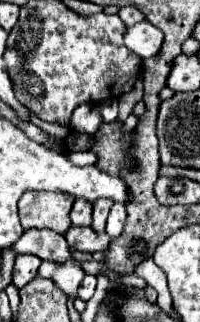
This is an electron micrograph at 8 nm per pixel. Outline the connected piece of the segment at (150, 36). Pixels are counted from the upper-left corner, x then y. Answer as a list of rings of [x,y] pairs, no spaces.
[[[142,20],[130,28],[126,28],[124,32],[124,44],[128,50],[132,50],[134,54],[138,54],[142,60],[154,56],[160,46],[162,46],[162,30],[156,28],[154,24],[150,24],[148,20]]]

